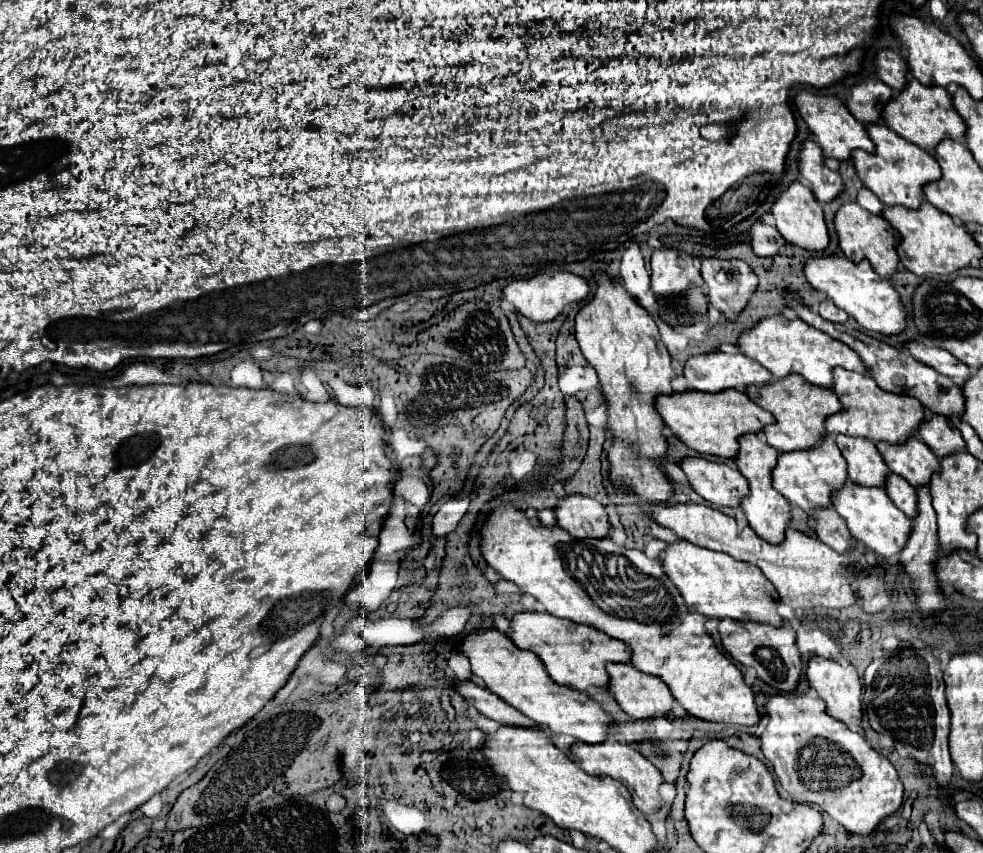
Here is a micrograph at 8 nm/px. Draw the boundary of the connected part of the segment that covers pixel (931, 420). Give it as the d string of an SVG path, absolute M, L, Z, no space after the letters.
M928 413L928 421L920 425L918 437L938 455L944 457L948 453L964 449L964 439L960 431L948 421L948 417L940 417L938 413Z

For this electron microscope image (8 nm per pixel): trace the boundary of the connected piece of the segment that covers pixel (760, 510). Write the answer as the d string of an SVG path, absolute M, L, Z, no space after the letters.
M746 433L744 437L740 437L740 453L734 457L738 471L746 477L750 485L750 493L742 497L740 507L748 519L748 525L754 529L754 533L768 543L770 541L780 543L784 539L784 531L790 521L790 505L780 493L776 493L776 489L772 487L772 479L770 479L770 471L776 465L776 457L778 457L776 449L772 449L756 433Z

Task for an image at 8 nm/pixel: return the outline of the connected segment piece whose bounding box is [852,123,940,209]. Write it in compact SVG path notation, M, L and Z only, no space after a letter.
M868 123L866 131L876 151L868 153L862 149L856 149L856 153L852 153L852 165L856 169L856 175L874 195L878 195L882 203L918 209L922 201L922 187L928 181L934 181L940 177L940 167L936 159L930 153L916 149L916 145L912 145L910 141L904 141L900 135L892 133L892 129L888 129L884 123Z

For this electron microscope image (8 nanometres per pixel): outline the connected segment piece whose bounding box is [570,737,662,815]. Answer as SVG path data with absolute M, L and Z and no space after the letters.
M608 737L608 741L602 741L600 745L584 745L584 743L574 743L570 745L570 755L578 761L578 765L590 773L590 775L608 775L616 781L620 781L632 797L632 803L646 815L652 815L662 807L662 799L658 795L658 787L662 783L662 773L636 749L632 749L628 743L618 743L616 739Z

